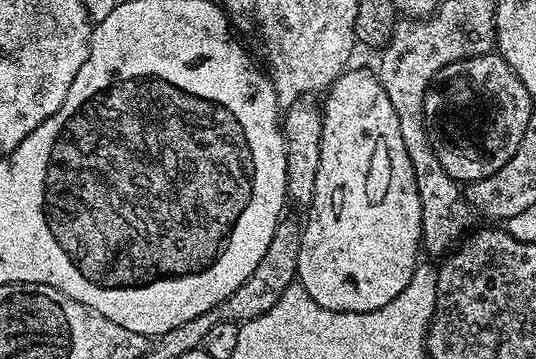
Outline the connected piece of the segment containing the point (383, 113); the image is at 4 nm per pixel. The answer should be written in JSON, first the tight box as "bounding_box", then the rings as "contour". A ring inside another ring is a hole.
{"bounding_box":[297,68,422,313],"contour":[[[346,68],[341,76],[334,79],[324,94],[323,104],[320,106],[321,122],[323,123],[323,139],[319,143],[319,171],[315,175],[315,195],[311,212],[313,218],[304,222],[301,231],[301,246],[297,260],[297,281],[319,307],[327,307],[331,311],[340,313],[362,313],[375,311],[385,304],[391,303],[407,283],[411,283],[411,275],[419,263],[417,252],[422,252],[421,244],[421,208],[419,207],[419,191],[415,187],[415,171],[411,167],[411,159],[407,159],[407,147],[403,147],[403,135],[399,132],[399,115],[395,115],[395,107],[391,107],[391,99],[387,99],[387,91],[383,91],[381,80],[376,72],[365,69]]]}

